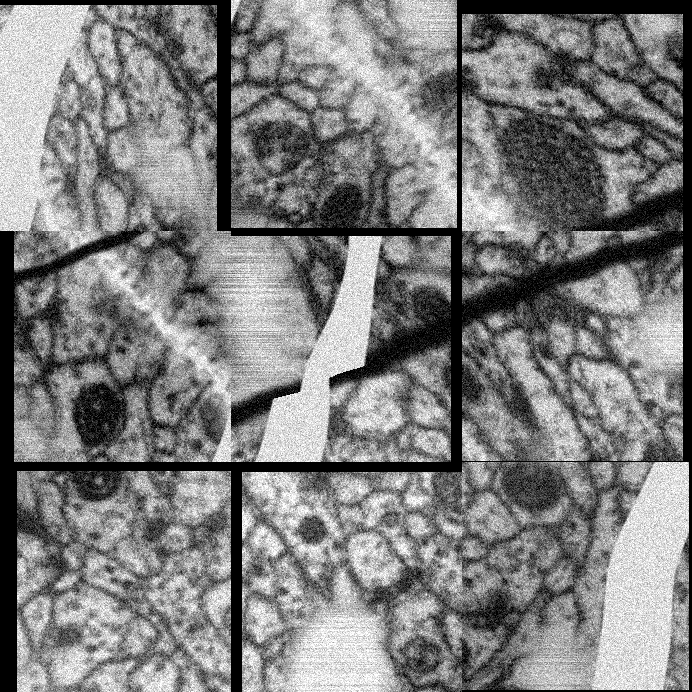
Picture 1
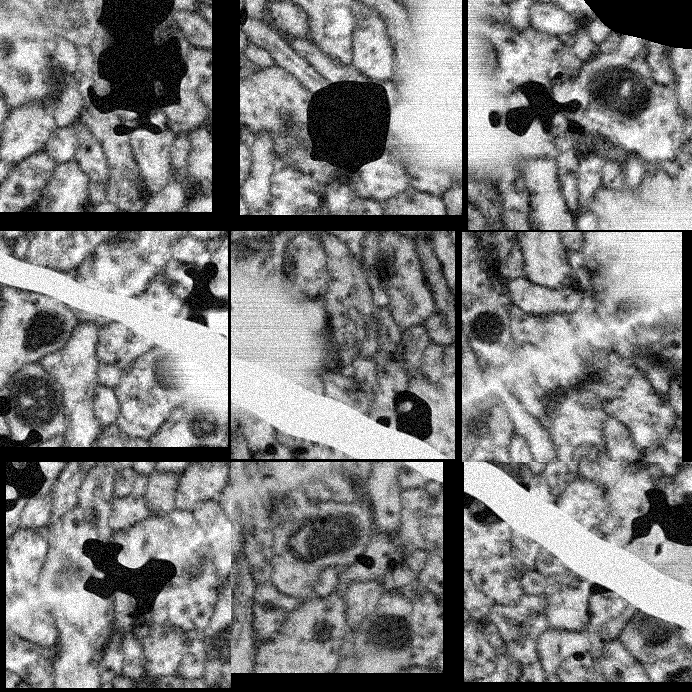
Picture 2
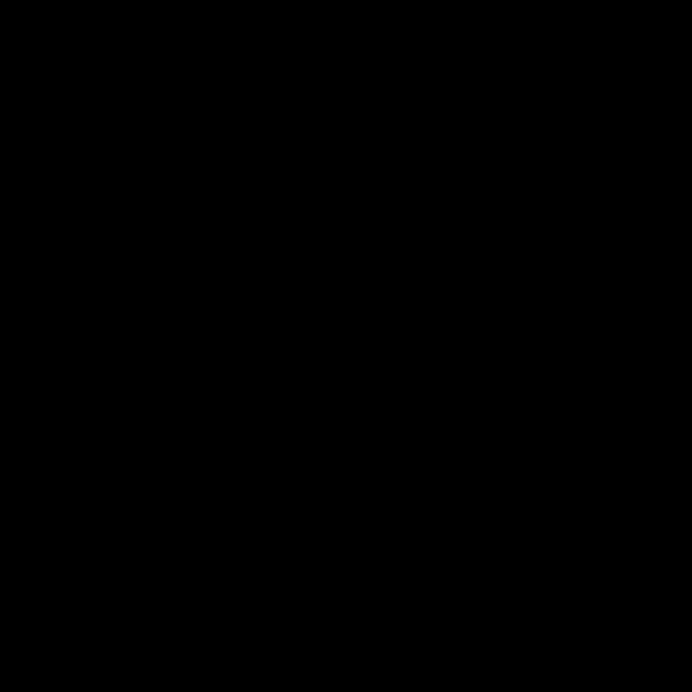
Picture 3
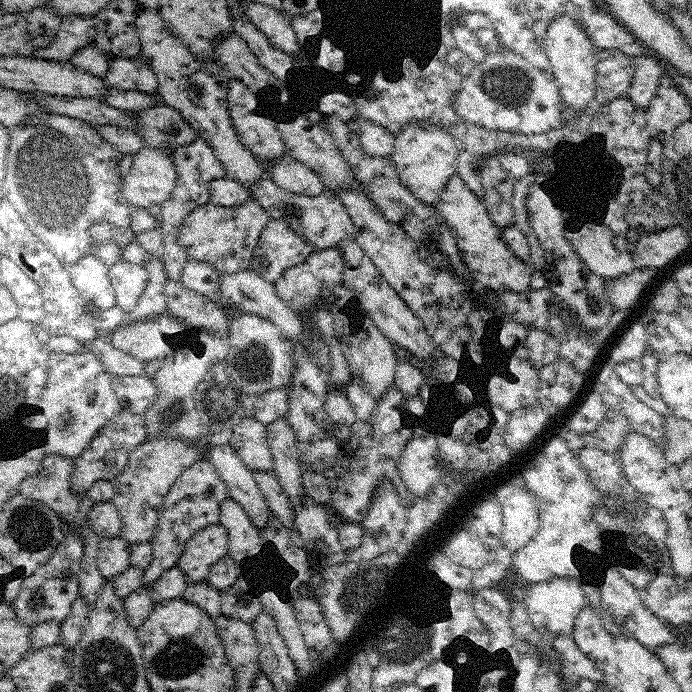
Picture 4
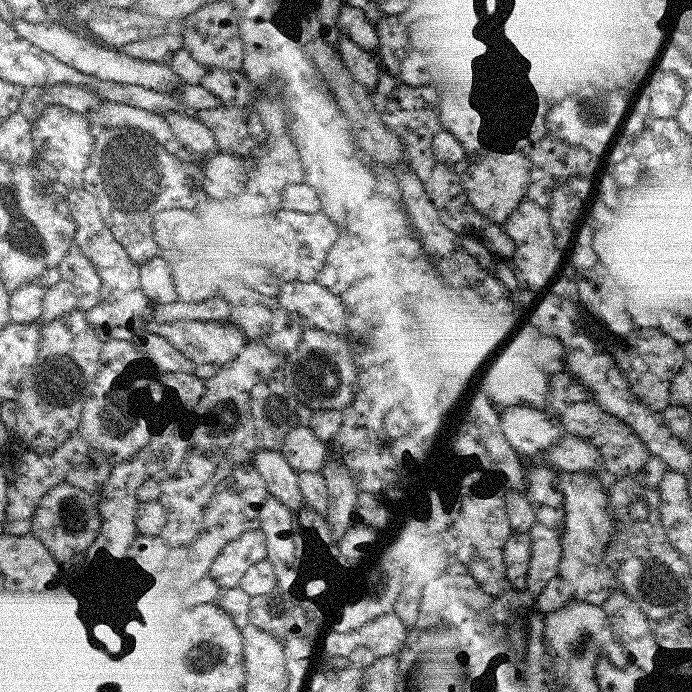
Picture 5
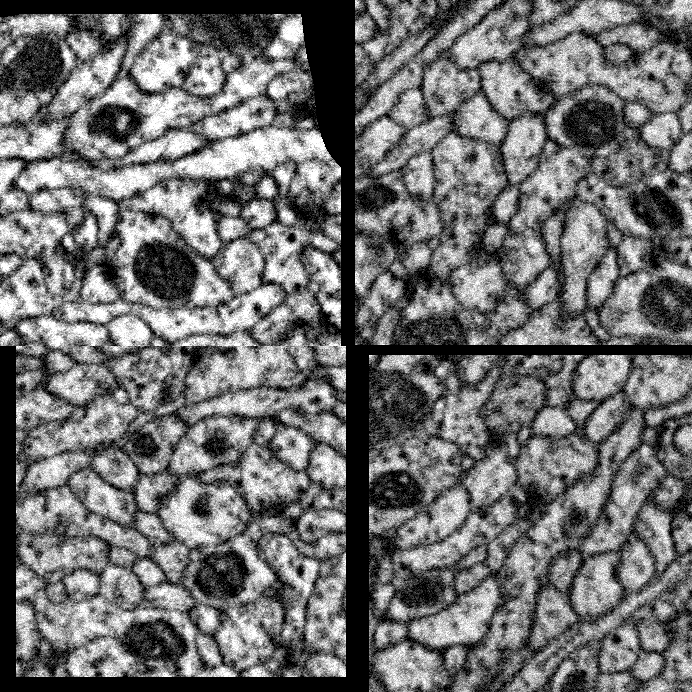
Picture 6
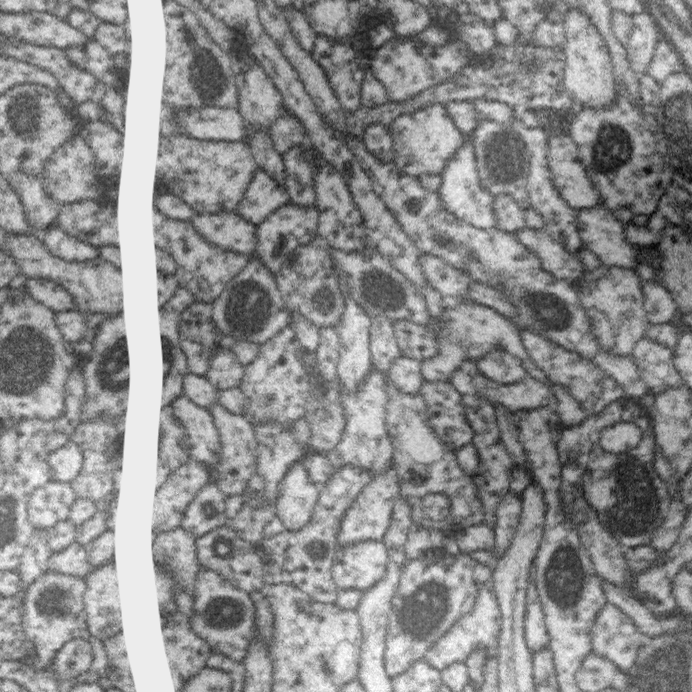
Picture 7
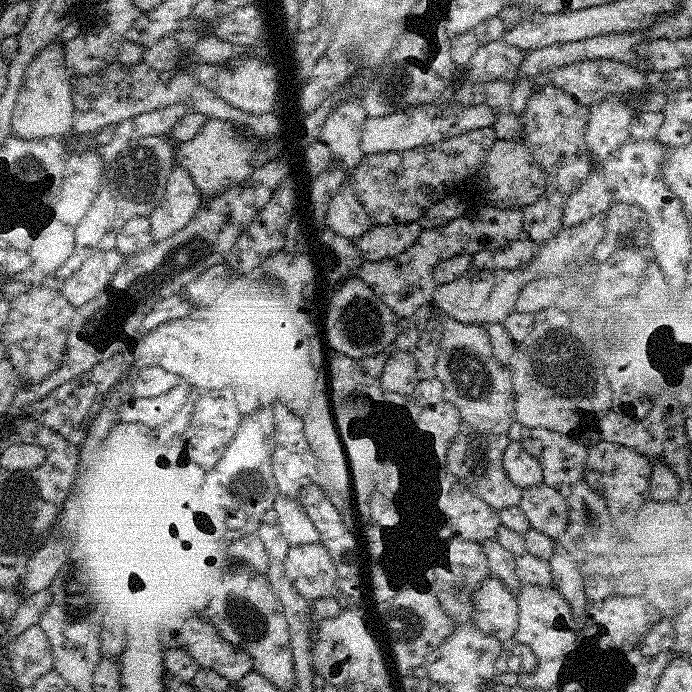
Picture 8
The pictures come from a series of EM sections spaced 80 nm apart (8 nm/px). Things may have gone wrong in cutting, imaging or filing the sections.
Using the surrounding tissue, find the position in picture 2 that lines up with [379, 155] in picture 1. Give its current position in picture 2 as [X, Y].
[241, 575]

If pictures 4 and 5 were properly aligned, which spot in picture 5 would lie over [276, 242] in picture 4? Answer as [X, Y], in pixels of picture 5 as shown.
[347, 255]

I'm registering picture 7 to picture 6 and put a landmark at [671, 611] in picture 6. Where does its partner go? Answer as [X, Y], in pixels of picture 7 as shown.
[460, 400]

